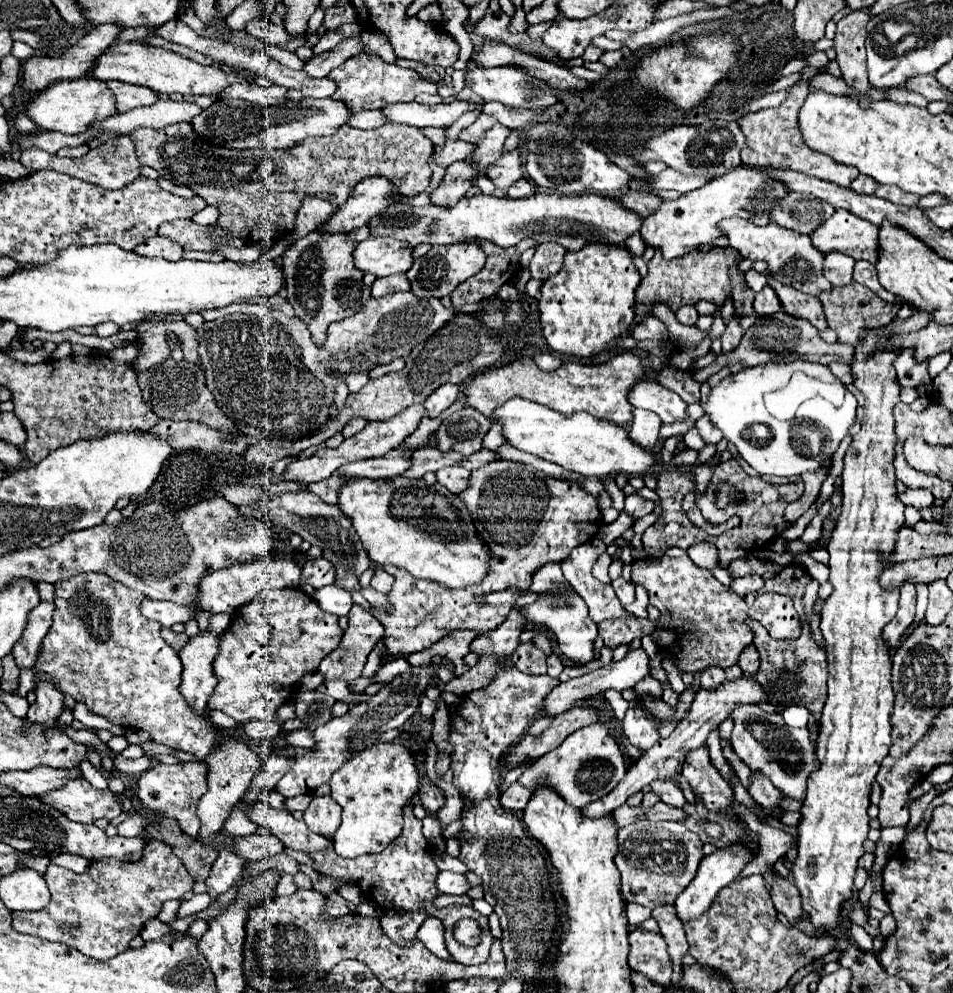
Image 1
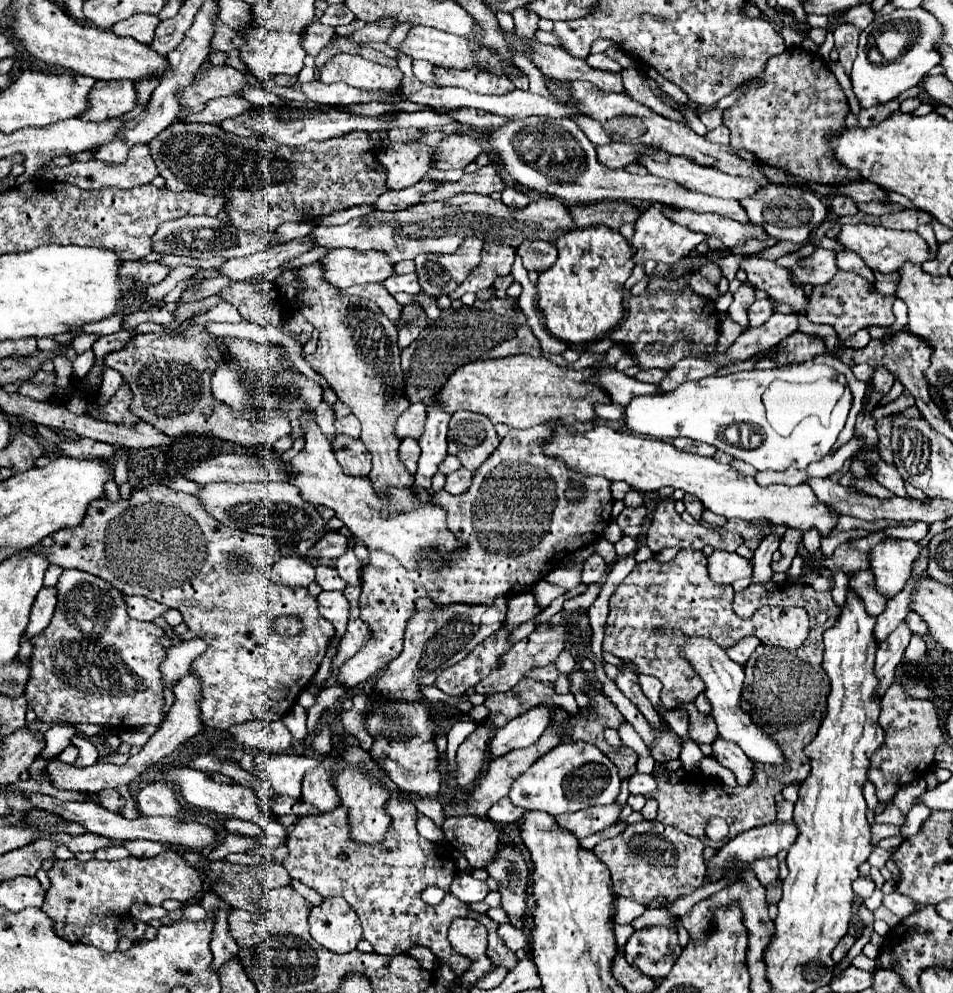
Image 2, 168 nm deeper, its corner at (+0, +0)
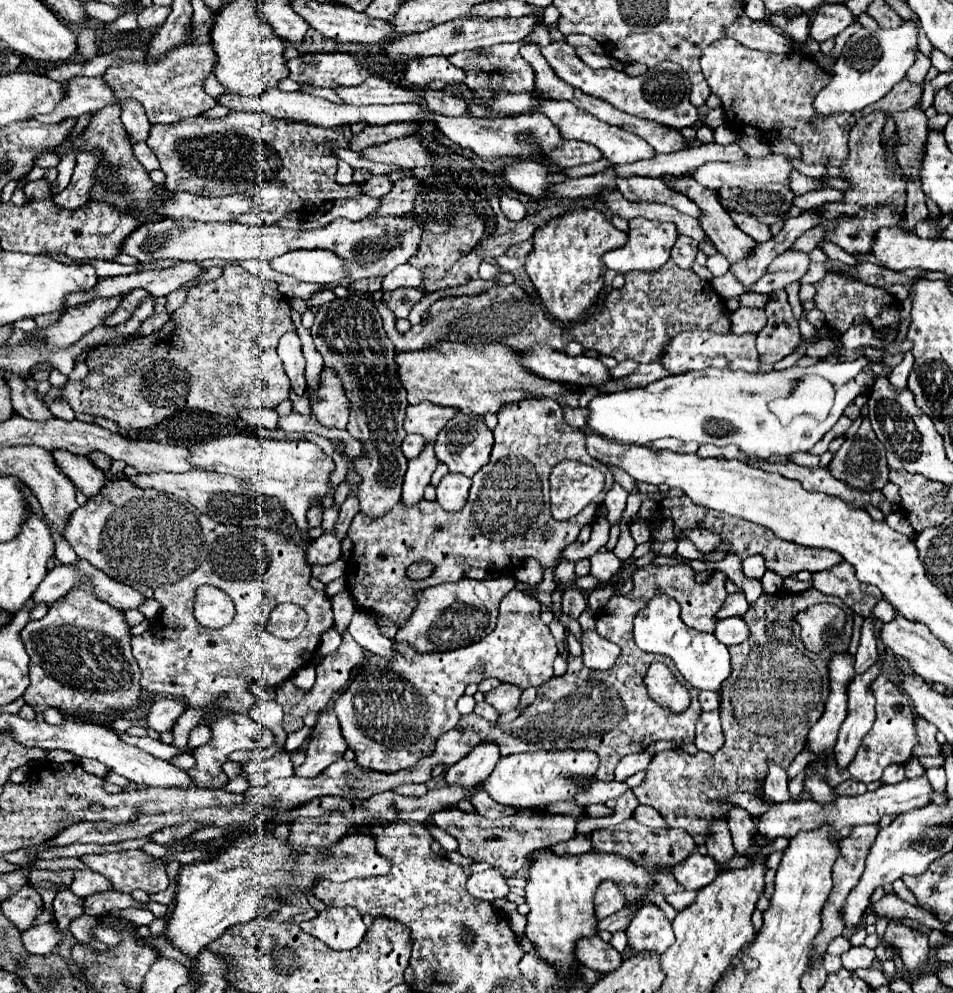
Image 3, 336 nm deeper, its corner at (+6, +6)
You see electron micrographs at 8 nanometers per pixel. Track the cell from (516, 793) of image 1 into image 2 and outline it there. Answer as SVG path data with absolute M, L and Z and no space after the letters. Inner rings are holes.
M506 796L506 798L498 800L498 802L488 810L488 818L494 820L494 822L500 822L500 824L510 824L510 822L520 820L520 818L524 816L524 812L526 812L526 810L514 806L514 804L510 802L510 798Z

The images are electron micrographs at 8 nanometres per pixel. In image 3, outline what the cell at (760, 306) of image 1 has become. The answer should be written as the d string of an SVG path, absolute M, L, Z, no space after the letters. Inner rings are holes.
M738 308L730 316L732 332L746 334L746 332L760 332L766 324L766 314L762 308Z

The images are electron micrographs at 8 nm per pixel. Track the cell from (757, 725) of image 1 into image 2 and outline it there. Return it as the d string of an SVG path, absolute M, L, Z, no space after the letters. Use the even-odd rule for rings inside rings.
M688 636L684 642L682 656L690 662L690 666L694 666L694 672L706 684L704 696L712 704L712 718L718 724L718 734L724 740L738 744L746 752L746 756L752 760L768 762L768 764L780 764L784 760L784 756L782 756L782 750L778 748L778 744L750 720L748 712L740 710L740 692L742 692L740 688L744 682L742 666L738 666L734 660L730 660L726 656L726 652L716 642L702 638L702 636Z

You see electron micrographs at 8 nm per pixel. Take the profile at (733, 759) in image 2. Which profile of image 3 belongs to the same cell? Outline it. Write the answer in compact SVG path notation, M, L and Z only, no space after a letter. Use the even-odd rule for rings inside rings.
M718 710L714 712L702 712L700 720L696 722L696 748L702 752L714 754L724 746L724 736L720 728L720 716Z

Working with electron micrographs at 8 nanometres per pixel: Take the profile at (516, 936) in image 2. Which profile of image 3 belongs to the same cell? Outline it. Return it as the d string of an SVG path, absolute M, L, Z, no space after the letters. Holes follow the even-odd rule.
M512 912L510 914L510 918L508 918L508 922L510 922L510 930L520 938L522 934L524 934L524 924L526 924L526 916L520 916L518 912Z

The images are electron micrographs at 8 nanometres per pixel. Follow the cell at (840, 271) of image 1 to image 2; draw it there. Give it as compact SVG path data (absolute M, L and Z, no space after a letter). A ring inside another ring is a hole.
M816 248L810 256L798 260L790 272L794 278L794 284L798 286L818 286L830 282L830 278L836 274L836 252Z

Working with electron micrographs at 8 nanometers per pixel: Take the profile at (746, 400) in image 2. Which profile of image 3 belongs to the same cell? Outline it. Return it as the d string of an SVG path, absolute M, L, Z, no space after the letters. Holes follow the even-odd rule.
M856 360L856 362L820 362L816 366L808 366L808 368L800 368L800 366L792 366L792 368L786 368L786 370L772 370L772 372L744 372L744 370L728 370L728 368L706 368L706 370L692 370L692 372L686 372L686 374L676 374L676 376L666 376L662 380L656 380L648 386L642 386L642 388L632 388L632 390L620 390L620 392L612 392L612 394L600 394L596 396L592 402L590 402L590 420L588 420L588 428L600 436L606 436L610 440L616 440L616 442L622 442L622 444L642 444L642 446L650 446L654 440L658 438L666 438L666 436L674 436L678 440L684 440L684 442L698 442L698 444L716 444L716 446L728 446L728 444L736 444L746 456L750 458L760 458L760 460L768 460L770 456L790 456L790 454L796 454L796 452L808 452L828 430L832 430L832 426L838 422L838 418L842 416L844 408L848 404L852 404L852 400L864 392L864 388L868 384L874 382L876 376L888 376L892 372L892 368L884 368L880 364L874 364L872 366L872 376L864 370L868 366L868 360ZM714 420L718 422L718 426L722 430L726 430L724 436L716 436L714 430L712 430L712 424Z

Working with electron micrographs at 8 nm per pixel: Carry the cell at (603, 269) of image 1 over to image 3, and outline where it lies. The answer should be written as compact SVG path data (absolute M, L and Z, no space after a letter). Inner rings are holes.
M572 210L538 228L532 238L536 252L526 258L524 268L548 314L562 324L570 324L586 316L588 310L598 304L600 290L604 288L606 266L602 256L608 250L622 248L626 242L627 233L612 226L600 210Z

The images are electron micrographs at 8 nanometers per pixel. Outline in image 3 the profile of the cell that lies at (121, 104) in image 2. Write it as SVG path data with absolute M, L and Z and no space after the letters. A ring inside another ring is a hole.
M80 76L68 80L68 92L64 100L56 106L56 110L44 116L36 116L36 120L46 124L58 124L68 118L98 112L108 104L116 104L116 92L100 76L98 78Z

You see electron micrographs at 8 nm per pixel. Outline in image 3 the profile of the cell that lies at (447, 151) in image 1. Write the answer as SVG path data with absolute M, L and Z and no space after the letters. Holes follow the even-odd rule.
M382 174L382 176L374 176L370 178L368 182L362 184L362 192L368 194L368 196L374 196L374 198L382 198L386 196L390 190L392 190L392 180L388 174Z

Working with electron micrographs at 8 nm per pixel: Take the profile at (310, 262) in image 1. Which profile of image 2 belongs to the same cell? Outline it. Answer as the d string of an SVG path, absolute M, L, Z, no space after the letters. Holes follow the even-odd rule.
M310 264L298 272L306 284L306 290L298 292L298 310L320 332L318 348L310 358L306 358L306 362L326 380L338 400L342 400L360 420L360 440L372 454L370 480L374 490L386 496L390 486L410 488L414 484L414 474L410 474L398 460L400 438L394 434L398 414L410 408L404 392L396 326L370 300L338 294L334 286L322 280L322 268L318 264Z

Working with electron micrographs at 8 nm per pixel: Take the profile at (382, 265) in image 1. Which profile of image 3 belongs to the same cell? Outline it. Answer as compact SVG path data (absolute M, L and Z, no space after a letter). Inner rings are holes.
M330 250L288 252L280 258L272 258L270 266L282 274L314 284L334 284L350 276L348 260Z

